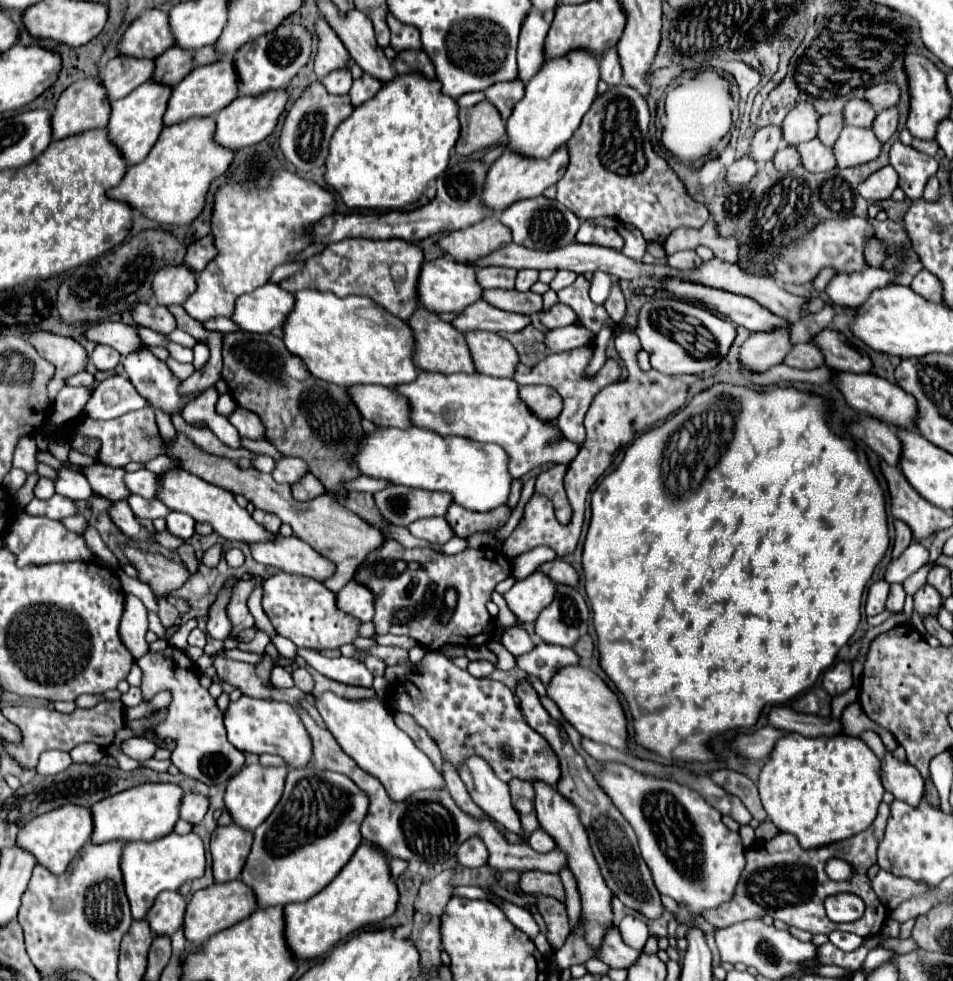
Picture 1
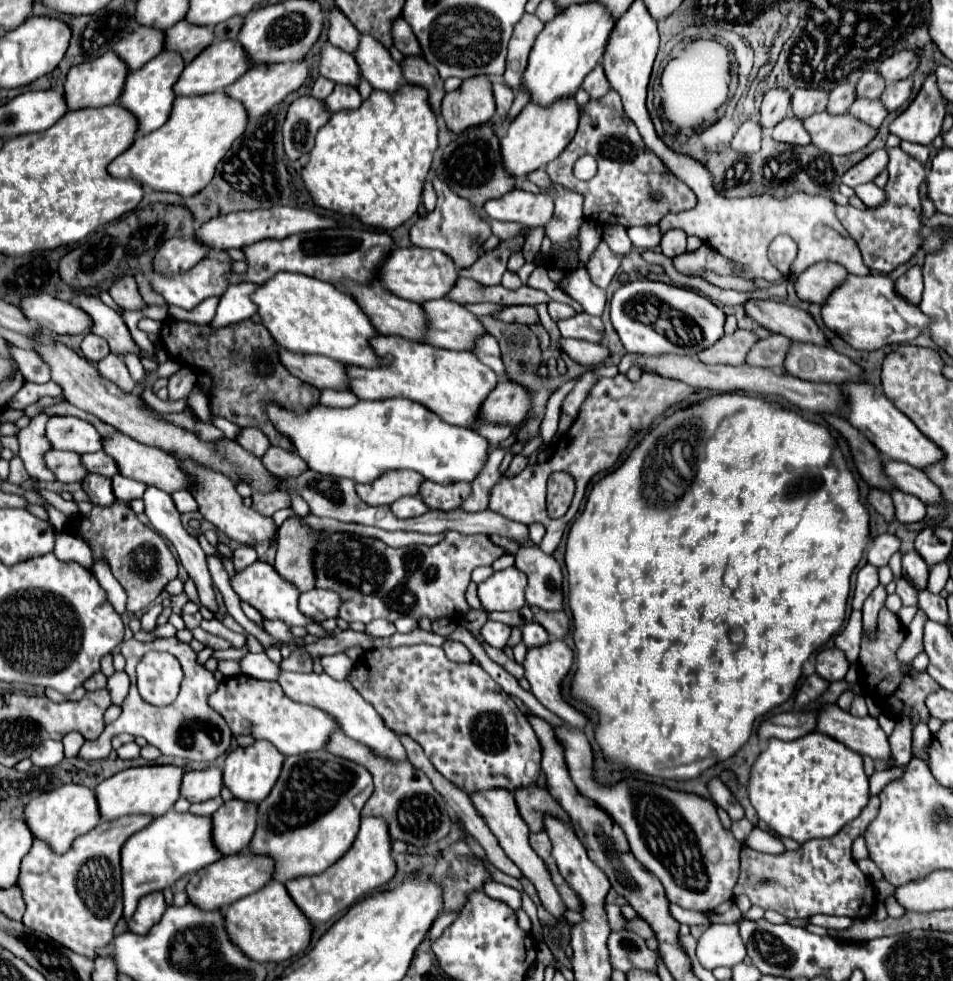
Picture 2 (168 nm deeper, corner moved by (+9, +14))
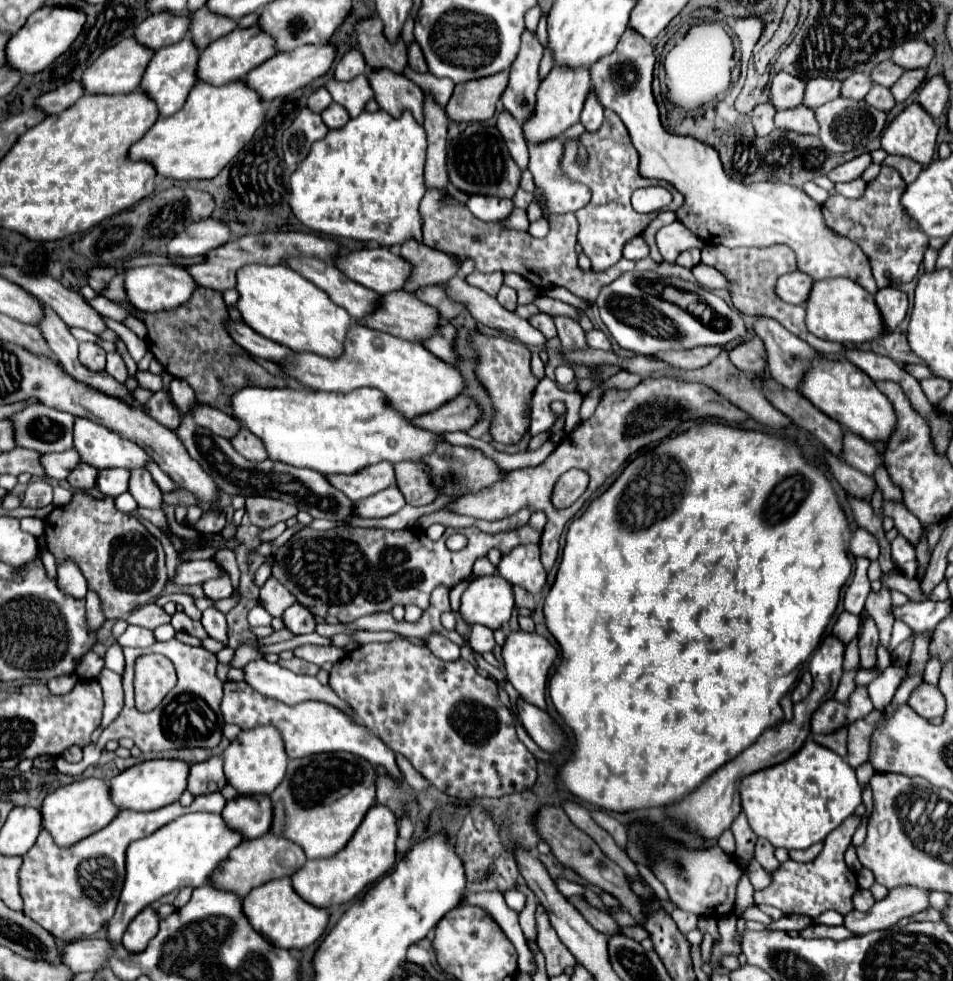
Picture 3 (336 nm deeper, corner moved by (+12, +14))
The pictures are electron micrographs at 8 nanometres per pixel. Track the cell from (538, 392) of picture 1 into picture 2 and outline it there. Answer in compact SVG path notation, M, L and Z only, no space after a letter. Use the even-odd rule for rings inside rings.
M501 381L487 397L481 417L487 421L505 421L509 425L521 423L531 409L531 391L521 383Z

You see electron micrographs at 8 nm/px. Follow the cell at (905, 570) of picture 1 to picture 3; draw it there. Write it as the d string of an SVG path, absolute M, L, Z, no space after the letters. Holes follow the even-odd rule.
M856 529L850 537L850 543L848 543L848 549L854 557L866 557L870 561L878 559L878 553L880 553L880 547L878 547L878 541L866 531L866 529Z

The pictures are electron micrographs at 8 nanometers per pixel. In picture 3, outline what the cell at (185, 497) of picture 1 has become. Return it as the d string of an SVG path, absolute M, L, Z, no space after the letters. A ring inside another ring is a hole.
M84 417L74 419L74 449L78 449L82 461L96 469L136 469L150 461L142 447Z

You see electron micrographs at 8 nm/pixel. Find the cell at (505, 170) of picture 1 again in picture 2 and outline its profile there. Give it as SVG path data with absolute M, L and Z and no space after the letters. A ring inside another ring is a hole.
M573 97L569 101L559 101L557 105L553 105L553 109L545 109L545 113L541 113L541 109L533 109L533 105L527 103L525 109L509 125L507 135L499 139L501 163L505 171L511 177L521 179L527 177L531 171L537 171L547 163L551 163L553 159L557 159L571 143L573 133L577 129L577 121L579 121L579 107Z

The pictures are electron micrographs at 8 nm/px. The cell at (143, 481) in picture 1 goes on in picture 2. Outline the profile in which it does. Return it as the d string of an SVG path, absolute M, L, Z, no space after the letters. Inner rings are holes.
M101 451L101 453L87 453L87 455L81 455L81 457L83 457L83 463L87 465L87 469L93 471L93 473L99 473L103 477L119 475L117 461L111 455L107 455L105 451Z

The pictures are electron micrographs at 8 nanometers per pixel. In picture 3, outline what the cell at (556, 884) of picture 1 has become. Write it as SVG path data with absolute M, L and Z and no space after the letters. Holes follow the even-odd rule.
M570 897L568 901L578 907L578 911L584 915L584 919L586 919L596 931L600 931L600 933L604 933L604 935L608 935L608 937L620 935L620 927L618 927L618 923L614 921L612 915L606 915L604 911L598 911L598 909L590 907L582 897Z

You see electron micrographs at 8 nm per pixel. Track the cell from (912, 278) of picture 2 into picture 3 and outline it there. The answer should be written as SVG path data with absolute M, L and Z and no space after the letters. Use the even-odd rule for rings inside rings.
M886 287L876 293L876 305L882 315L882 323L884 323L886 333L892 333L906 317L908 297L906 297L906 293L898 291L896 287Z

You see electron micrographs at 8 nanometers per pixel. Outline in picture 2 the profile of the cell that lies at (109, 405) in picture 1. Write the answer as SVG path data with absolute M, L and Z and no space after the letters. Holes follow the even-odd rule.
M109 355L97 363L97 369L105 379L115 383L121 391L125 391L125 393L133 391L133 379L129 377L129 371L127 371L125 361L121 357Z

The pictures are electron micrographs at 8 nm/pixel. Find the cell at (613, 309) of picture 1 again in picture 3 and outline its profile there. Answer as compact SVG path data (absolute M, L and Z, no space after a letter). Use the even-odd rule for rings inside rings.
M606 109L604 111L602 129L598 133L584 133L580 137L580 141L586 147L586 153L590 153L588 163L580 165L578 163L578 147L576 147L576 143L564 141L562 169L564 169L564 173L568 177L588 185L590 191L592 191L590 203L576 213L578 223L580 223L578 243L582 245L584 253L590 257L594 269L606 269L606 267L614 265L616 261L620 261L622 247L626 245L626 241L630 241L632 237L640 235L642 229L646 229L650 225L650 221L656 217L656 213L642 215L642 213L636 213L632 209L630 197L632 197L632 193L636 189L648 187L648 185L662 185L662 187L666 187L674 195L674 201L668 207L672 211L678 209L684 203L684 197L666 181L638 177L638 153L636 153L636 149L634 149L634 145L630 141L626 125L622 123L622 119L614 111Z

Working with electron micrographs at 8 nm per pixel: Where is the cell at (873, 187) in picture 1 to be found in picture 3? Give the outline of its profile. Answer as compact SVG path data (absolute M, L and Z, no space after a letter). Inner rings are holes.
M868 153L858 155L858 157L854 157L852 161L846 161L846 163L838 165L838 167L834 167L834 169L828 173L828 179L830 179L832 183L840 183L840 181L852 181L852 179L858 179L870 163L872 163L872 161L870 161L870 155L868 155Z

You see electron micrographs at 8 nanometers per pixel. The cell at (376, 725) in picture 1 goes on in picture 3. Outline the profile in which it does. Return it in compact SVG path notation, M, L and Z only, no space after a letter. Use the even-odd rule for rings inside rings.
M264 659L250 661L244 665L244 681L266 697L274 697L286 705L296 705L302 701L326 701L346 709L344 701L338 701L336 693L328 685L320 685L316 677L296 675L278 663L268 663Z

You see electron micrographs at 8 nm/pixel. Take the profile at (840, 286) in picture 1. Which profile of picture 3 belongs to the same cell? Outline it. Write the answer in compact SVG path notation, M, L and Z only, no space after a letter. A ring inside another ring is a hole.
M802 271L798 273L790 273L790 275L782 275L776 283L776 295L792 305L804 305L806 303L806 295L810 293L810 285L814 281L810 281L810 277L802 275Z

